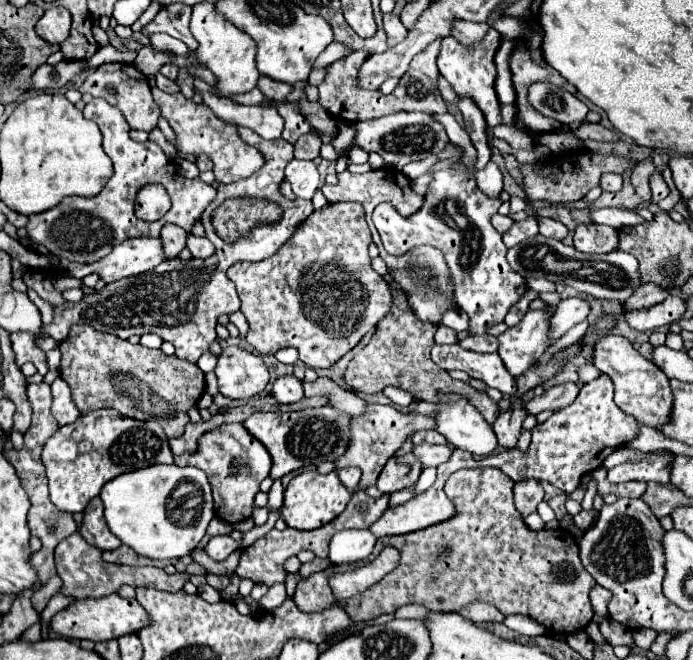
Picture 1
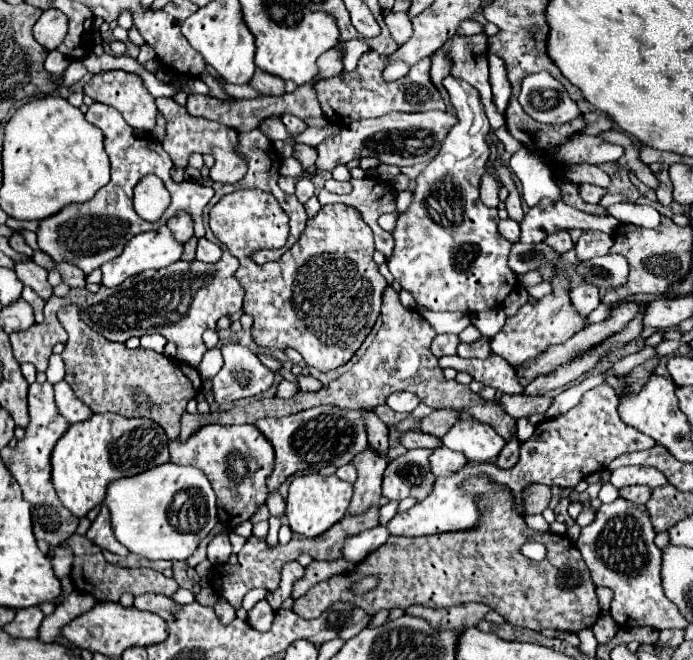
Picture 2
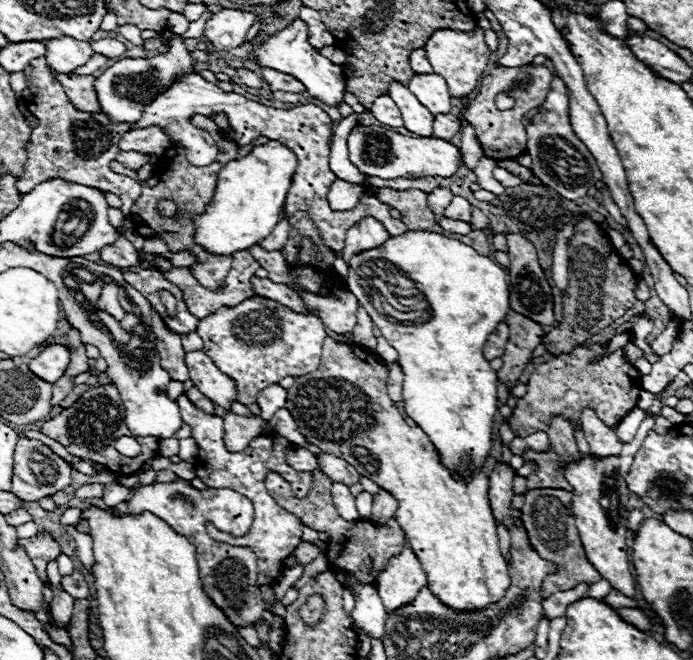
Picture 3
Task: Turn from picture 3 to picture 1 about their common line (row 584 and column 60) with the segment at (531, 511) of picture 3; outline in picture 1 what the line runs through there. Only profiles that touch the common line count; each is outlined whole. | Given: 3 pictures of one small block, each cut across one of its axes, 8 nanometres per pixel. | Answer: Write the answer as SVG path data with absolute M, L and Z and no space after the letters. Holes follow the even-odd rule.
M78 532L68 536L56 546L56 570L58 576L64 580L62 592L74 596L76 600L84 598L102 598L120 590L120 586L128 584L134 588L156 588L164 592L178 592L184 588L188 574L166 574L160 568L134 568L134 566L120 566L120 564L106 564L102 560L102 550L90 546Z

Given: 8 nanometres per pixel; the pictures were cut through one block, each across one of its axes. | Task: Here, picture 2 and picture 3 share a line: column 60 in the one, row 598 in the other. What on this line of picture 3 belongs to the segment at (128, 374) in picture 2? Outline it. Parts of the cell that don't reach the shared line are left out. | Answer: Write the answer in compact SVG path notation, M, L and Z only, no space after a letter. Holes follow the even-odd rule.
M314 594L308 598L306 604L300 606L298 614L300 618L306 622L306 624L318 624L320 622L320 616L324 614L326 610L326 604L324 604L324 598L320 594Z

